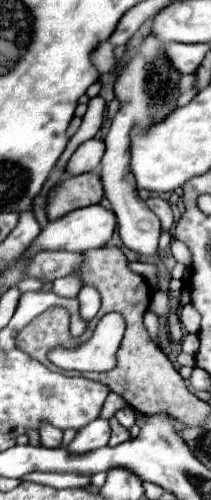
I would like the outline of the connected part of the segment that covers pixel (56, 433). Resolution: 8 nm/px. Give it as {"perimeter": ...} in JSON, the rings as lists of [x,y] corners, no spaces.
{"perimeter":[[[52,425],[40,427],[40,441],[44,447],[60,447],[62,445],[62,431]]]}

